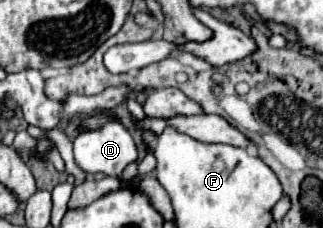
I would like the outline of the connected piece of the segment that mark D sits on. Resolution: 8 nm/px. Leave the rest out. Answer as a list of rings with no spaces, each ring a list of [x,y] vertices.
[[[112,121],[100,131],[80,133],[74,139],[74,159],[86,173],[120,177],[124,167],[138,159],[138,149],[130,131]]]

